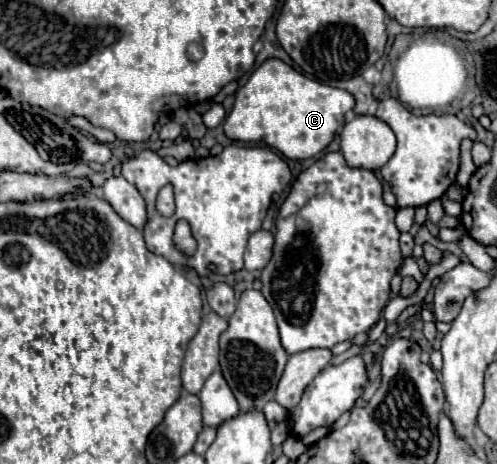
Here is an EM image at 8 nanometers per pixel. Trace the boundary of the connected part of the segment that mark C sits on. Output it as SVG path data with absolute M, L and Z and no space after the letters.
M279 58L265 60L247 80L243 88L235 94L233 110L223 122L225 136L241 142L263 142L291 160L303 160L323 152L333 140L339 124L343 122L343 112L355 106L355 98L333 86L319 84L305 78L295 68Z

